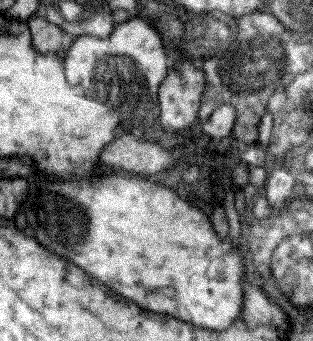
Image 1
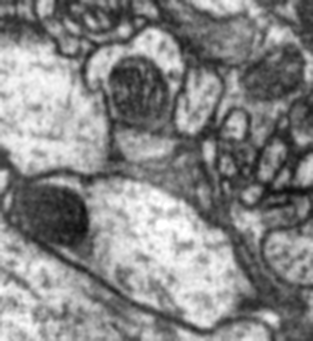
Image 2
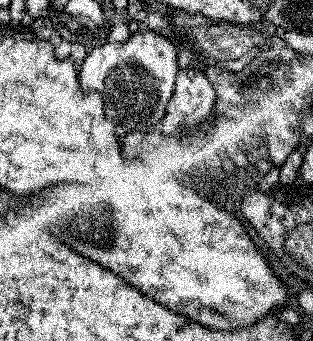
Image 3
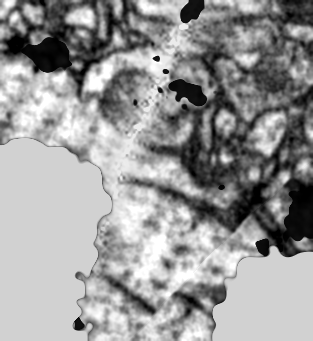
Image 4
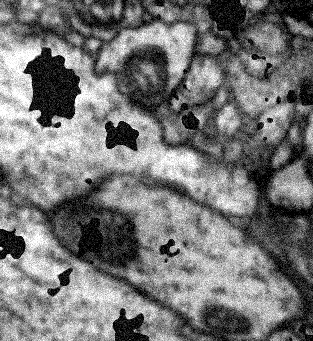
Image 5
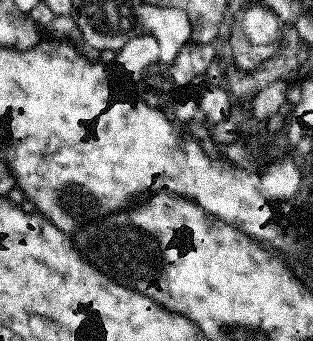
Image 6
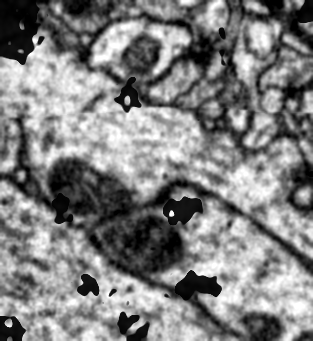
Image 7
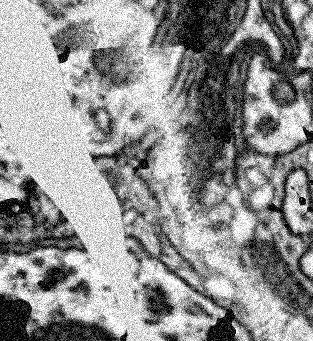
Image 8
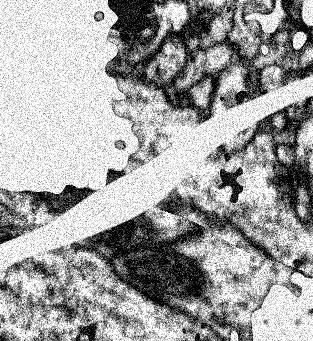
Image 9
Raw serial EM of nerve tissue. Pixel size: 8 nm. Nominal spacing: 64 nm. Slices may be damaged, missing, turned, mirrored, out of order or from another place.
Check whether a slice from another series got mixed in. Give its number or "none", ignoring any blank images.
8

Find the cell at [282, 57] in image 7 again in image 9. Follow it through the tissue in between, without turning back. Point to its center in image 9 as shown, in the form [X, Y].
[282, 53]

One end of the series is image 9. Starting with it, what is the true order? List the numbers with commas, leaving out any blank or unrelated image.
9, 7, 6, 5, 4, 3, 2, 1

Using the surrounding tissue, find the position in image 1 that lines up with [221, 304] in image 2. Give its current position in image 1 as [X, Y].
[237, 311]

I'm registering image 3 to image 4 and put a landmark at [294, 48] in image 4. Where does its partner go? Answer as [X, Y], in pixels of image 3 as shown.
[291, 55]

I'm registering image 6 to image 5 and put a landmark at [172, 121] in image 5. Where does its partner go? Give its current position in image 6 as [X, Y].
[183, 133]

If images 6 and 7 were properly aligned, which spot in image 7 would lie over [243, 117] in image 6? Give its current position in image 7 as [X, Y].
[268, 129]

